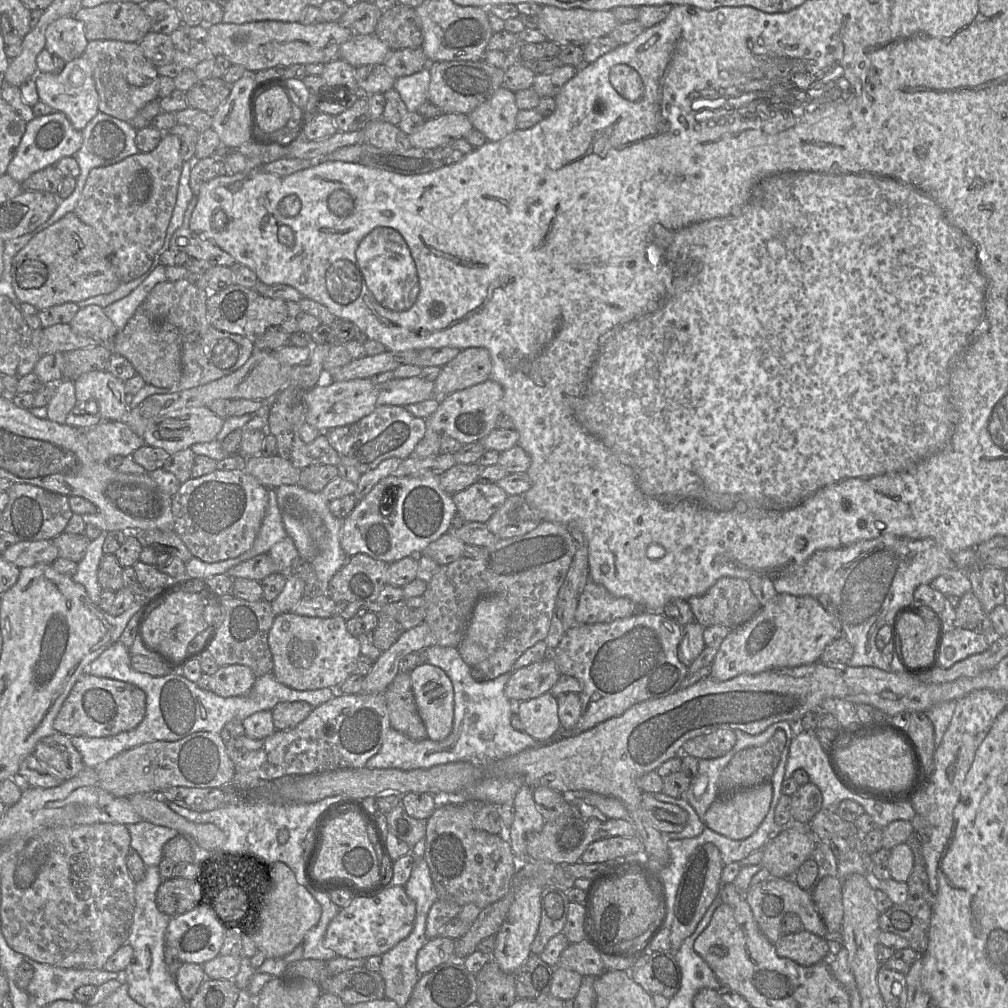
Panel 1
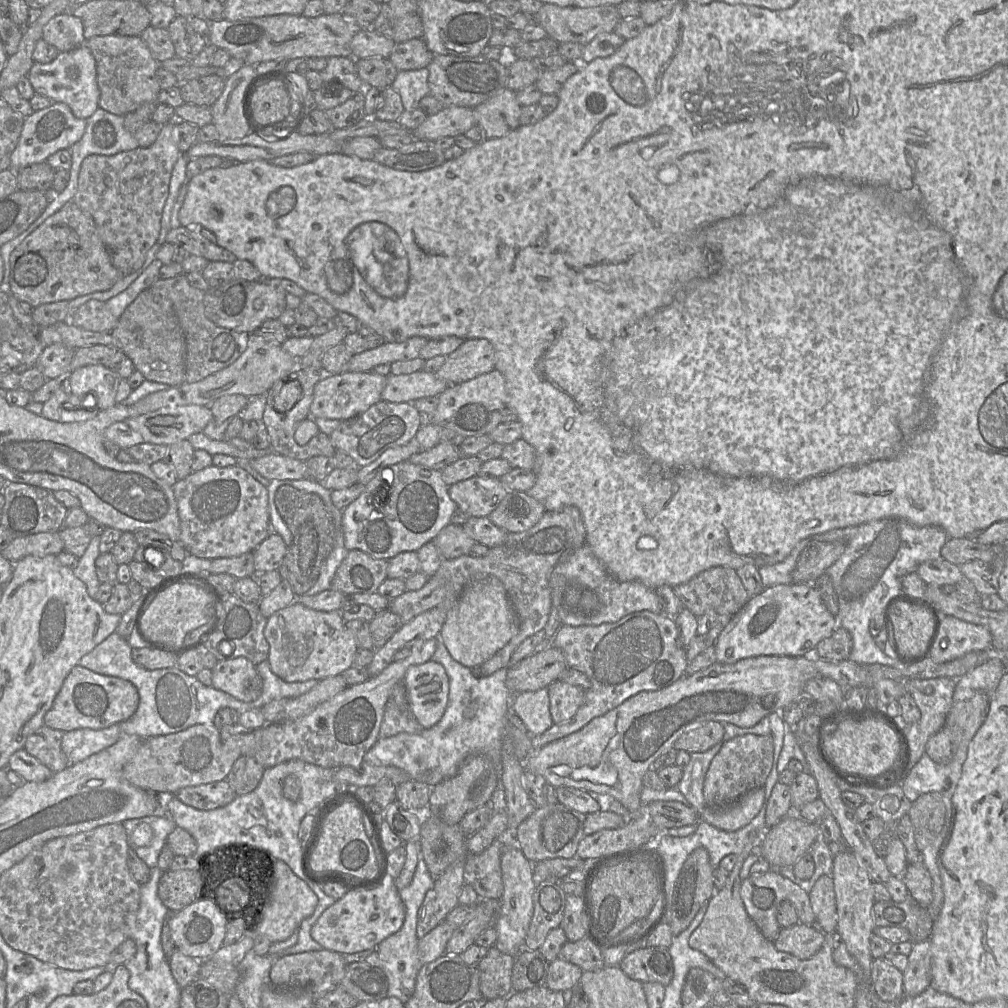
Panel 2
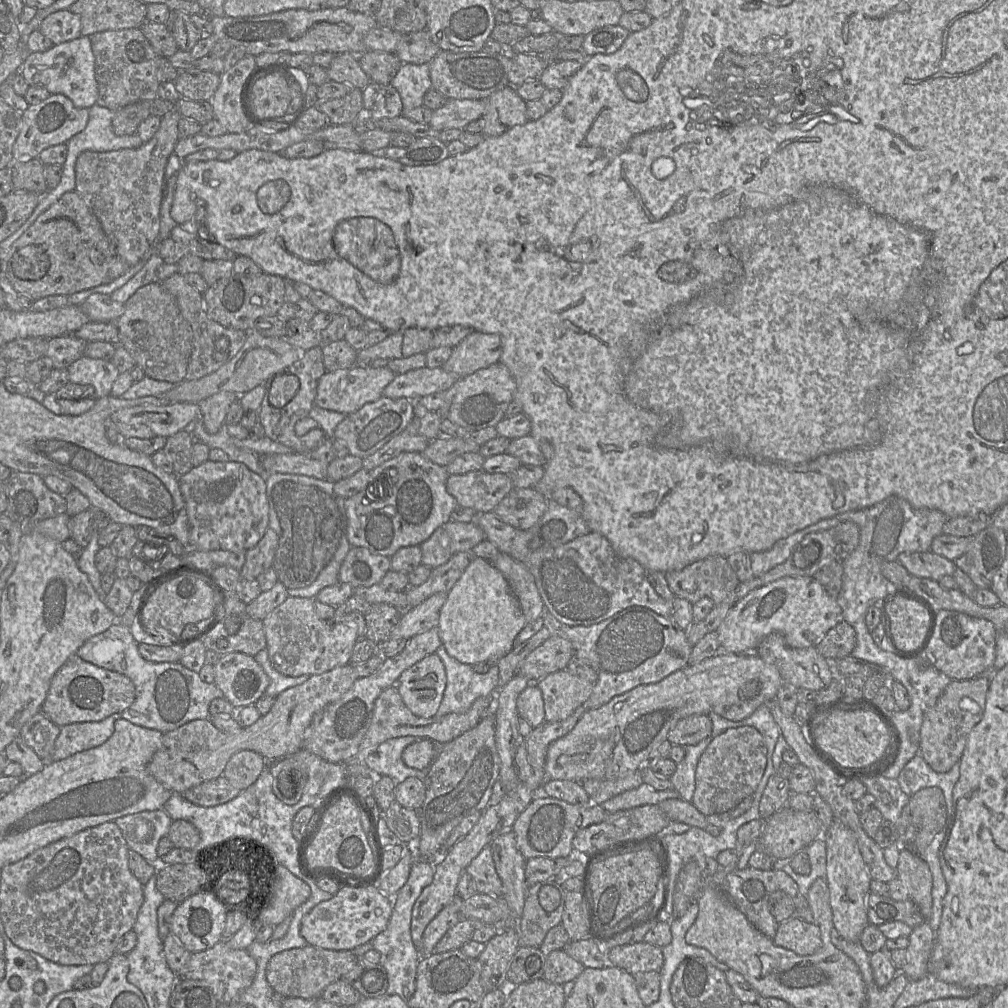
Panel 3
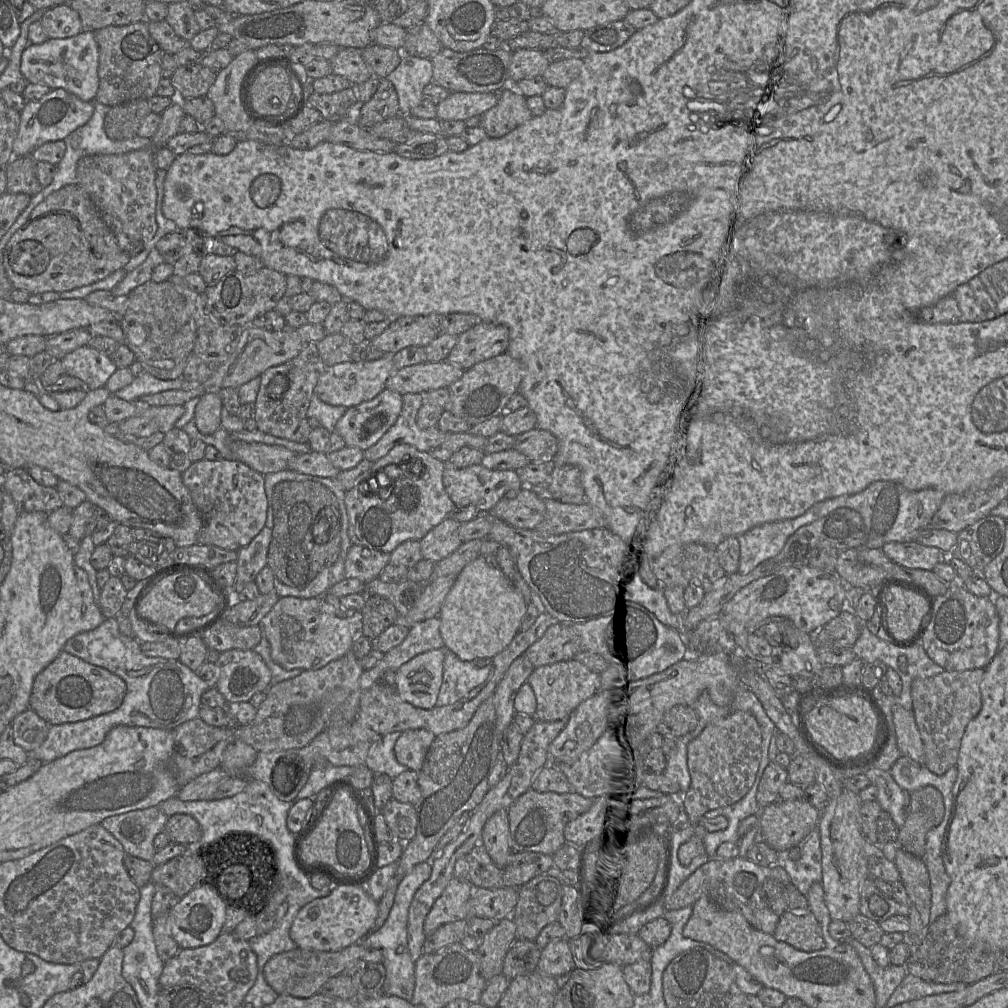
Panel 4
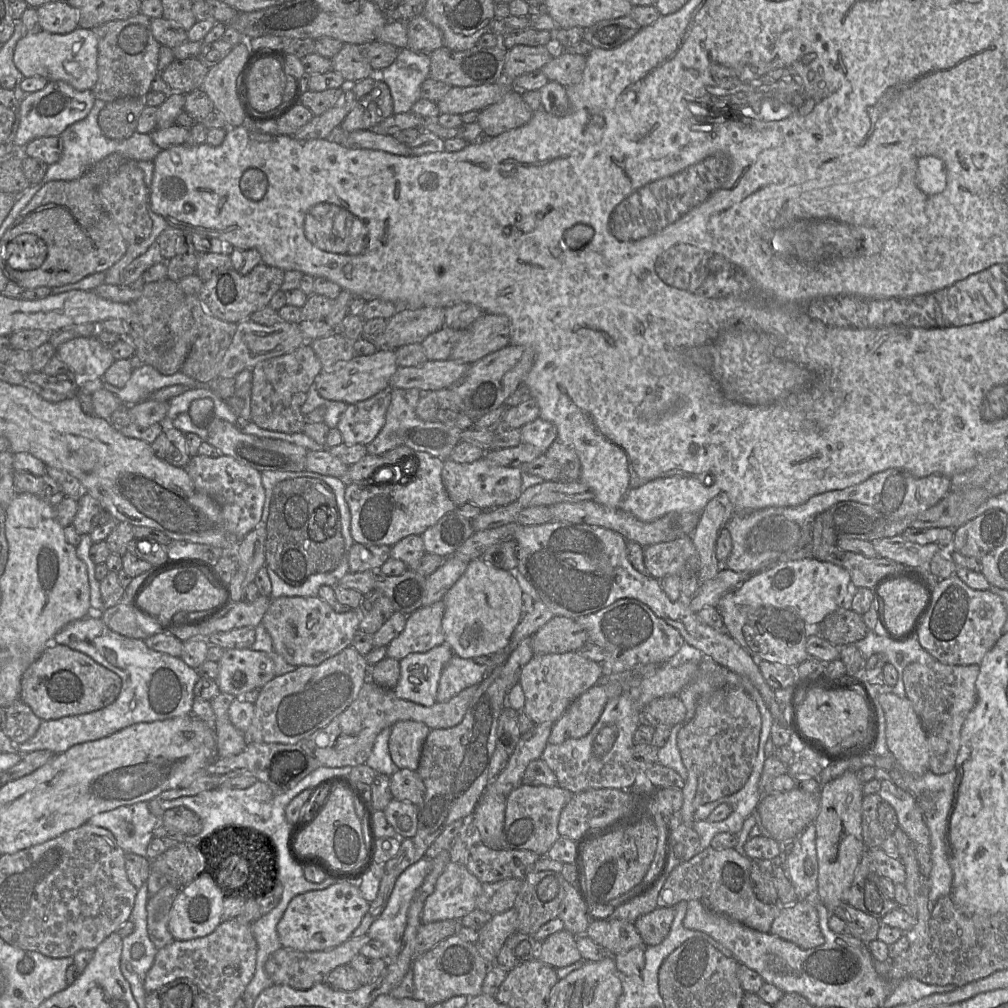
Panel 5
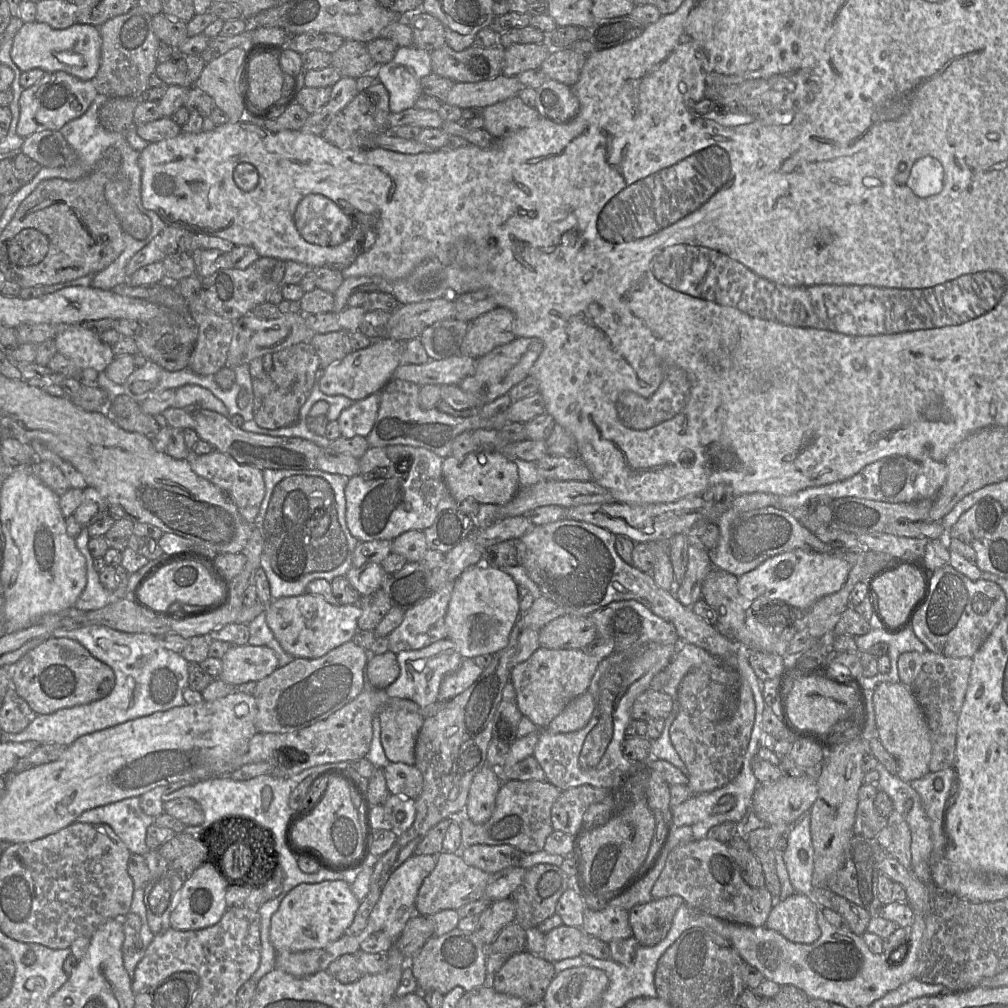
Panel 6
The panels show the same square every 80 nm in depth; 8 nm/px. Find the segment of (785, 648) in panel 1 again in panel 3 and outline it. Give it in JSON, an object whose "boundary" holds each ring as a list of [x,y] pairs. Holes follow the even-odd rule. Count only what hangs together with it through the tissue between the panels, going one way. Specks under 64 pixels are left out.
{"boundary":[[[784,577],[752,590],[731,607],[717,630],[720,652],[753,653],[760,642],[773,632],[781,633],[792,648],[816,646],[826,633],[842,620],[842,607],[838,600],[832,598],[815,578]]]}

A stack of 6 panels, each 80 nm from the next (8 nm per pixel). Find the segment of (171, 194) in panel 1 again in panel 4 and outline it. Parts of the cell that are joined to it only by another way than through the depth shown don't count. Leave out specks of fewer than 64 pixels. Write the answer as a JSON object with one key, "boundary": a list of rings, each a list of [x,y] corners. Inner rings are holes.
{"boundary":[[[175,98],[161,114],[159,127],[151,138],[151,147],[123,154],[87,155],[77,163],[76,184],[91,198],[100,216],[111,229],[122,251],[133,257],[142,251],[157,231],[156,172],[154,152],[166,147],[167,142],[179,133],[184,113],[182,102]]]}

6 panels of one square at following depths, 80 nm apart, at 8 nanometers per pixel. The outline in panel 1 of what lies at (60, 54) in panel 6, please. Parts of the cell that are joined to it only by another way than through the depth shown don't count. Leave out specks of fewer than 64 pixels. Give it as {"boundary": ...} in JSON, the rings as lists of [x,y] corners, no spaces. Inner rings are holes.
{"boundary":[[[84,54],[67,62],[60,73],[37,72],[34,81],[40,101],[49,105],[55,111],[65,114],[72,126],[78,131],[82,132],[88,122],[99,112],[99,95],[96,90],[91,65]],[[75,68],[79,68],[83,72],[83,83],[79,86],[74,86],[70,82],[70,74]]]}

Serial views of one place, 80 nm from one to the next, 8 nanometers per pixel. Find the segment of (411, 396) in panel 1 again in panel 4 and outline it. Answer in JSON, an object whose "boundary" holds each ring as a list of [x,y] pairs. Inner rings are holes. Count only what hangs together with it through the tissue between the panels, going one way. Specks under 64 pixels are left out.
{"boundary":[[[447,361],[424,362],[395,370],[387,379],[385,388],[400,395],[421,394],[448,388],[460,379],[465,370]]]}

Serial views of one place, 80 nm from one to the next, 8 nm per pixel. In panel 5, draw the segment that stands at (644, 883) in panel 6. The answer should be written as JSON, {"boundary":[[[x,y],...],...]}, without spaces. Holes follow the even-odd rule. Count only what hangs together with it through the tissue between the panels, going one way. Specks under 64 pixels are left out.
{"boundary":[[[664,873],[652,886],[627,903],[617,907],[607,919],[624,920],[634,923],[639,917],[655,910],[658,894],[669,873]]]}

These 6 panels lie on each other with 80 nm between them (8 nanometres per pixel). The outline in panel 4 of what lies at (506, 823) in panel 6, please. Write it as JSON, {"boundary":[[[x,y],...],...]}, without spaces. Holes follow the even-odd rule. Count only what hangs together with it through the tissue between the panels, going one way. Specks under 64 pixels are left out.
{"boundary":[[[528,790],[507,810],[512,850],[552,856],[566,843],[564,838],[566,824],[587,812],[591,808],[592,802],[575,792],[559,794]]]}

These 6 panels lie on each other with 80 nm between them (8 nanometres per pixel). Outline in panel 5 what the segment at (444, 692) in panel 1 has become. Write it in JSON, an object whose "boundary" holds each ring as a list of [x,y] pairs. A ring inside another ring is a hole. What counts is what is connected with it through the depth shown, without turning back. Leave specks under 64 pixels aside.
{"boundary":[[[447,644],[425,653],[411,653],[400,660],[400,680],[393,689],[395,695],[425,707],[436,703],[442,671],[453,656]]]}

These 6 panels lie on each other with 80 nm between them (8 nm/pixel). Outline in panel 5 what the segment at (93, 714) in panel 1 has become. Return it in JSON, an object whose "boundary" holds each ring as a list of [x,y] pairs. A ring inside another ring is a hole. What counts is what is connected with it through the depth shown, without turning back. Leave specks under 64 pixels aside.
{"boundary":[[[52,643],[24,672],[21,697],[41,720],[85,714],[112,704],[119,696],[121,678],[88,655],[68,646]]]}

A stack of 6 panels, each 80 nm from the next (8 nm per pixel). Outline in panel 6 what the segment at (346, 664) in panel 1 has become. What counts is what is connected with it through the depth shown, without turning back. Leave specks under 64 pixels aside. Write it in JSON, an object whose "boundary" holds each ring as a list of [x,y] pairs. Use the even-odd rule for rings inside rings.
{"boundary":[[[306,592],[299,596],[272,600],[266,609],[266,622],[281,647],[294,658],[317,659],[353,640],[361,615],[358,604],[332,605],[322,596]]]}

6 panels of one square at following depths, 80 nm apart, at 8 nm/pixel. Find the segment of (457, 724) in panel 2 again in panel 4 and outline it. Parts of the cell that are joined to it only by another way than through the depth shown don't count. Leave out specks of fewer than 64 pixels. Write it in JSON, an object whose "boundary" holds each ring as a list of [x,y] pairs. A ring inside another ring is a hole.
{"boundary":[[[446,650],[443,679],[436,706],[454,704],[471,690],[485,683],[492,673],[492,666],[477,668],[472,661],[462,661],[454,653]],[[392,732],[382,737],[370,749],[365,766],[374,774],[386,774],[391,779],[409,770],[401,765],[394,753],[394,745],[400,736],[400,732]]]}

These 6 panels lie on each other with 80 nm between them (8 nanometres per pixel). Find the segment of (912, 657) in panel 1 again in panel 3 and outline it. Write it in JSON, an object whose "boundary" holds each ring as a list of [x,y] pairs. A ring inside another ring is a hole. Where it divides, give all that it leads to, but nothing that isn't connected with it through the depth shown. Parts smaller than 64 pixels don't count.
{"boundary":[[[895,597],[888,602],[886,636],[890,643],[904,654],[919,652],[929,635],[931,615],[916,601]]]}

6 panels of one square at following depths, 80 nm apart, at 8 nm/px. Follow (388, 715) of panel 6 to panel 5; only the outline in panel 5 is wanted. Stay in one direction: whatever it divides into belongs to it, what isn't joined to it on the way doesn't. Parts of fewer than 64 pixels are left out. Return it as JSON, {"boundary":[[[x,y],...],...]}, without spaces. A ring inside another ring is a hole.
{"boundary":[[[412,720],[399,721],[390,727],[389,754],[399,769],[417,771],[429,732],[427,725]]]}

